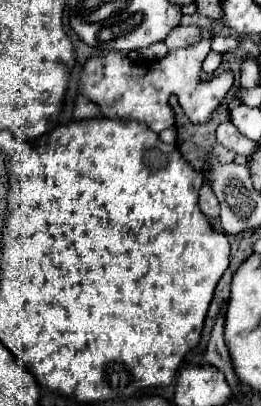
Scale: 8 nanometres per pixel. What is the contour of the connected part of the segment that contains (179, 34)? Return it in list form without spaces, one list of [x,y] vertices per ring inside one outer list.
[[[178,26],[174,28],[168,38],[164,40],[164,44],[168,48],[178,48],[178,46],[188,46],[194,38],[198,36],[198,26]]]

